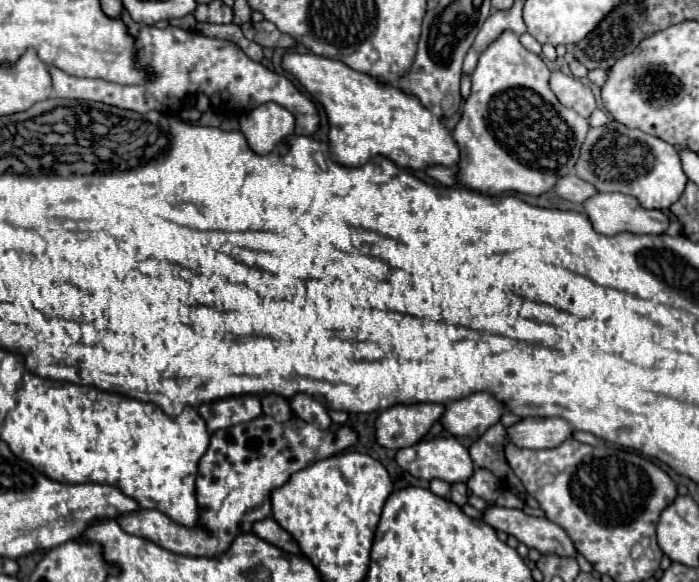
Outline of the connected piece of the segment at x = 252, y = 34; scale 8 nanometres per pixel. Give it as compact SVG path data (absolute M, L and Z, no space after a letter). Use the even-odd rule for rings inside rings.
M262 20L258 24L248 22L248 24L242 24L240 28L242 28L242 32L244 32L244 36L248 40L252 40L252 42L256 42L260 46L266 46L266 48L284 48L284 50L288 50L288 48L292 48L296 44L288 34L282 34L268 20Z

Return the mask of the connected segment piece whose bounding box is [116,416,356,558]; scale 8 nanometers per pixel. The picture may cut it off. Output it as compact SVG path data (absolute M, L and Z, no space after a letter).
M258 416L250 422L236 424L236 426L230 426L226 430L218 430L212 434L210 446L198 466L196 496L198 496L198 508L200 508L200 524L196 528L186 528L186 526L170 520L168 516L162 516L160 510L144 510L144 508L138 508L130 514L122 514L116 520L126 532L130 532L134 536L142 536L146 540L152 540L170 552L184 554L184 556L204 556L204 558L220 556L222 552L226 552L230 548L230 544L240 534L252 532L254 522L260 522L272 514L270 494L274 488L286 484L292 474L304 470L306 466L312 466L318 460L330 458L332 454L338 454L338 452L350 448L354 442L356 442L356 434L348 426L322 432L316 424L308 424L308 422L300 420L298 416L294 416L292 420L288 420L284 424L272 420L270 416Z

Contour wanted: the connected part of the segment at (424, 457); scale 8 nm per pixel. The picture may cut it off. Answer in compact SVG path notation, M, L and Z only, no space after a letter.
M432 438L400 448L400 468L416 478L440 478L454 484L468 482L476 466L468 448L464 448L456 438Z

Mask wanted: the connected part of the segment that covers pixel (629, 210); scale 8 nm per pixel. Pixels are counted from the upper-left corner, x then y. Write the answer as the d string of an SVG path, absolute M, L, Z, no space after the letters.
M596 192L594 196L590 196L590 200L584 200L582 206L584 206L584 214L588 216L592 228L600 234L606 234L606 236L612 236L618 232L662 234L670 224L670 218L666 214L662 214L660 210L646 210L638 204L638 200L634 196L626 196L620 192L610 192L610 194Z

